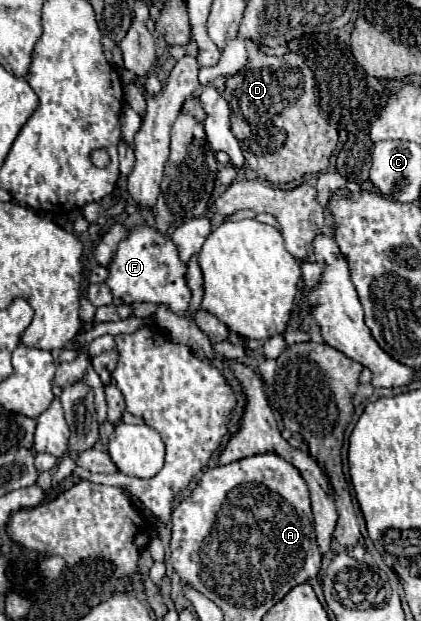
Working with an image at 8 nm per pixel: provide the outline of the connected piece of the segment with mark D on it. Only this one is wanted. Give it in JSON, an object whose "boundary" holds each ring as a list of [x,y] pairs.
{"boundary":[[[247,41],[247,53],[249,61],[245,69],[233,77],[227,77],[223,97],[231,107],[231,127],[241,145],[249,169],[253,169],[261,181],[267,181],[271,185],[287,185],[293,181],[301,181],[305,175],[325,171],[337,147],[337,131],[329,129],[325,119],[319,115],[313,71],[297,53],[271,57],[259,51],[251,41]]]}

